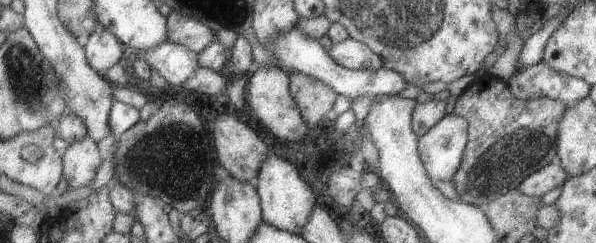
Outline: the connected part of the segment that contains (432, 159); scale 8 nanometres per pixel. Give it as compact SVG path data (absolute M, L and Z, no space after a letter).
M452 112L451 114L445 114L443 118L439 119L439 122L435 122L425 134L421 134L417 138L417 152L423 168L425 168L425 172L430 178L431 185L437 188L444 198L447 196L457 202L459 200L455 194L454 185L449 180L453 178L453 174L459 168L459 162L461 162L463 150L467 144L467 136L467 121Z

